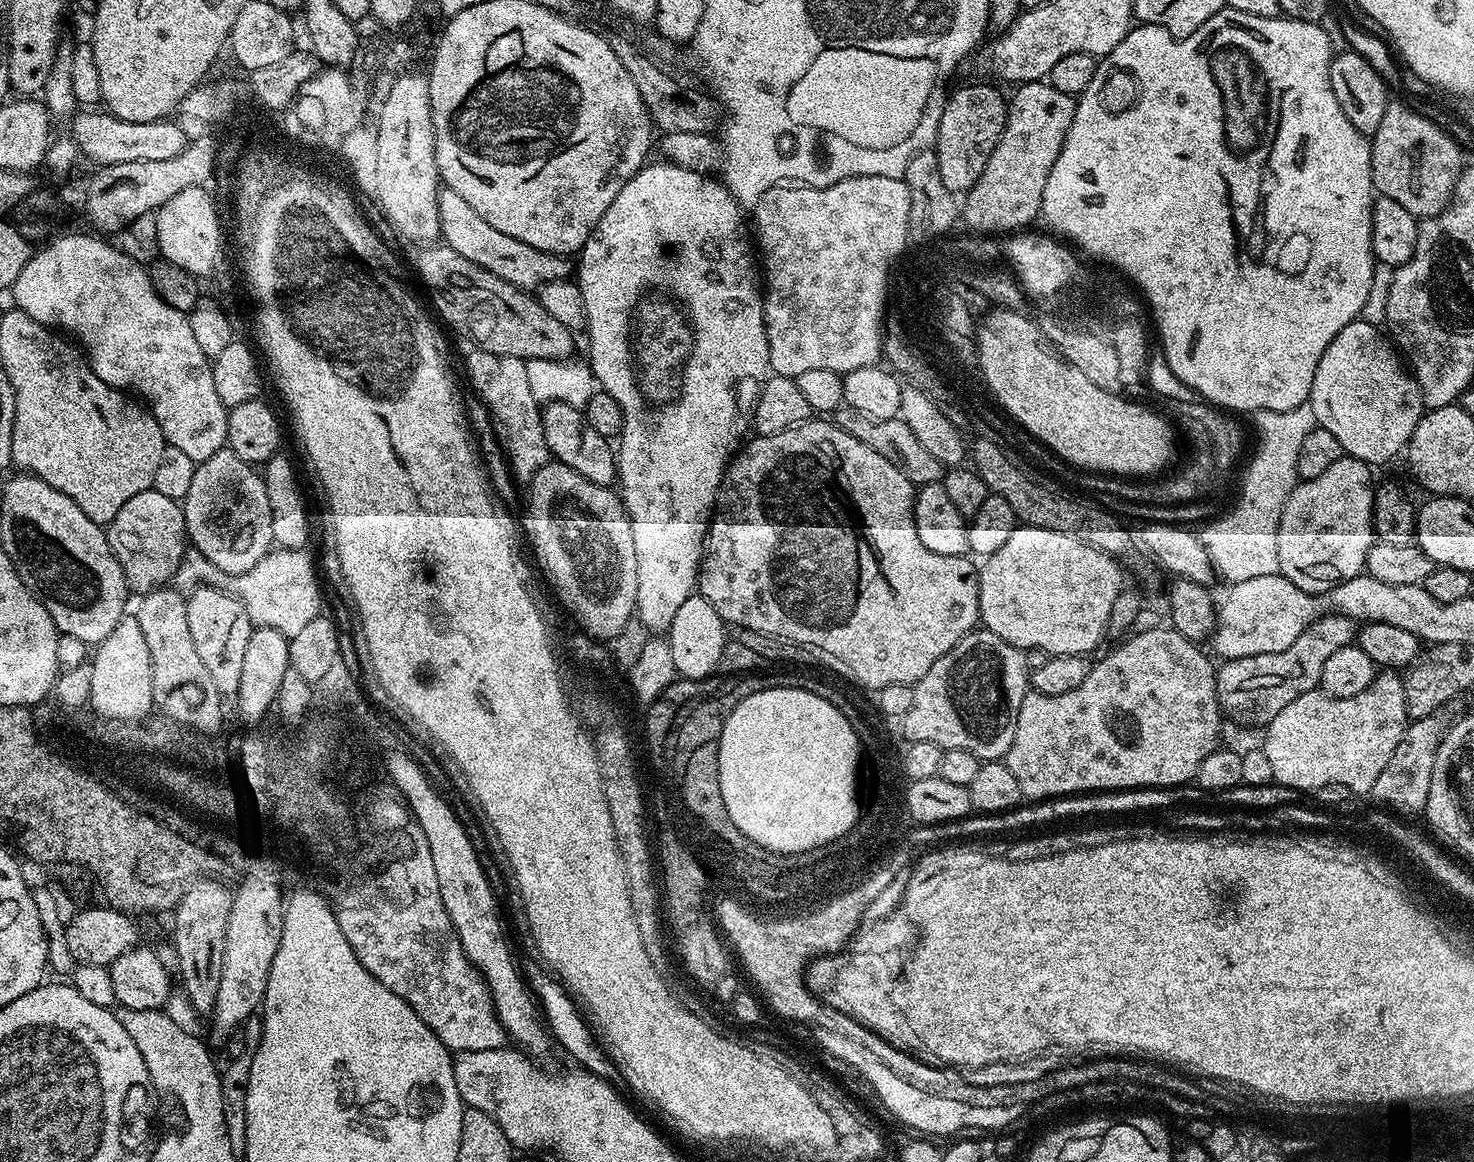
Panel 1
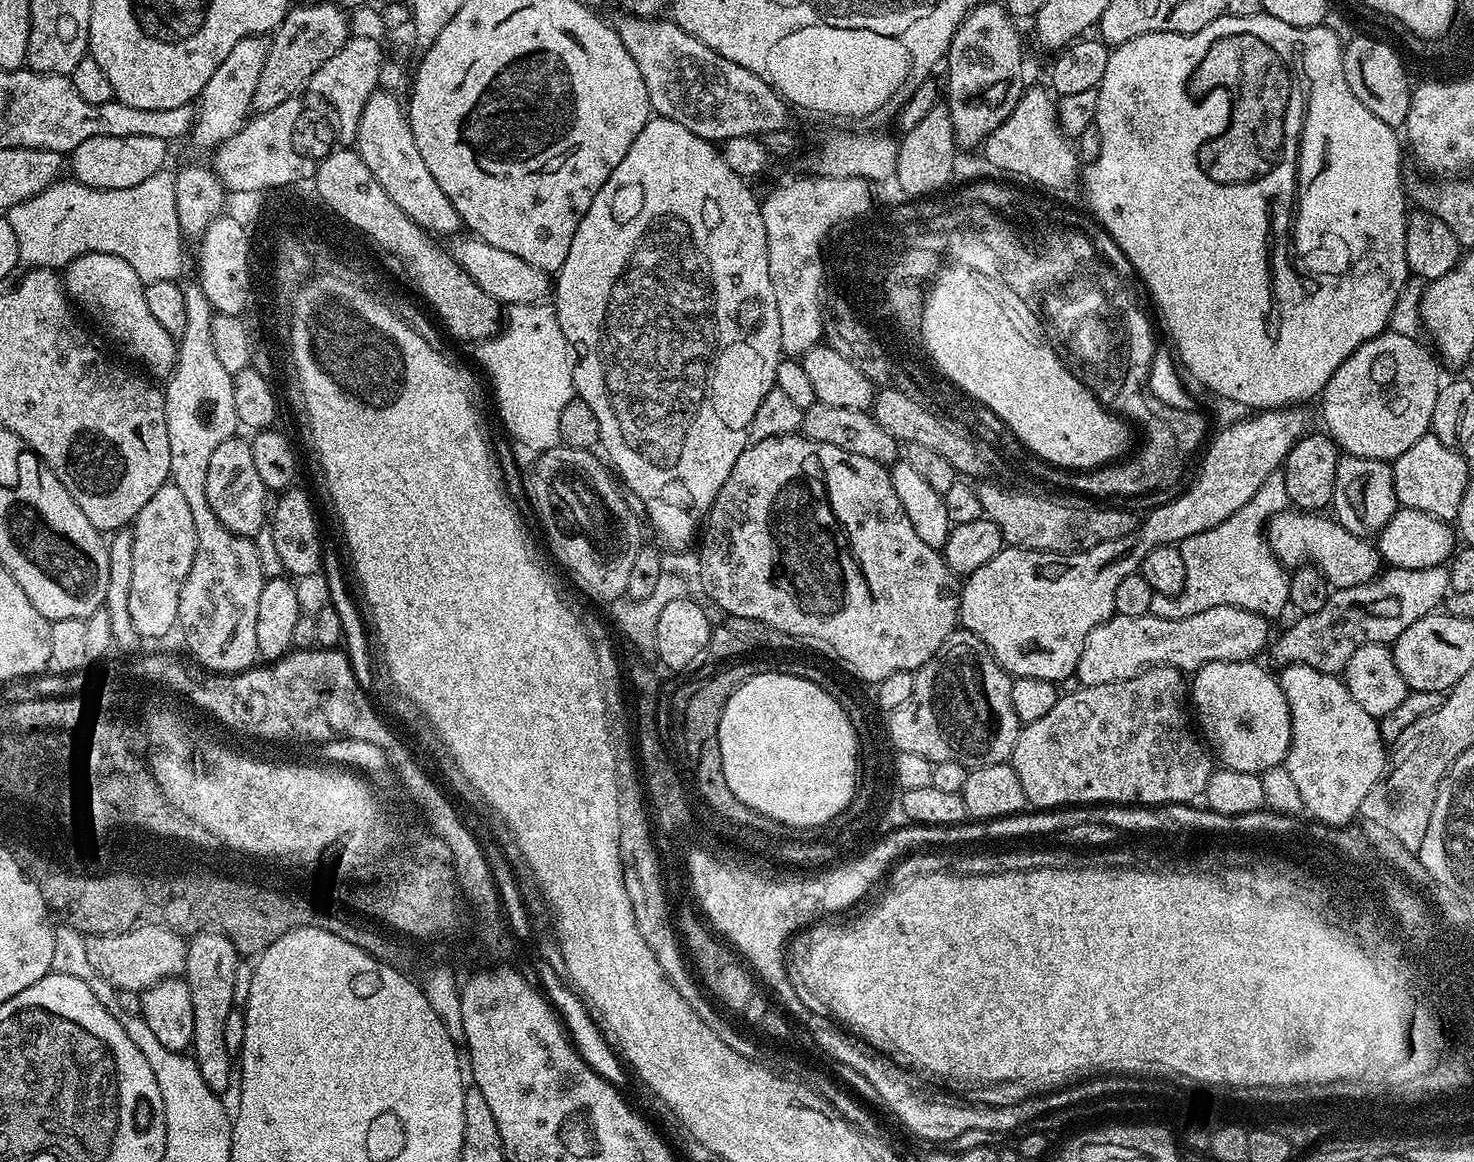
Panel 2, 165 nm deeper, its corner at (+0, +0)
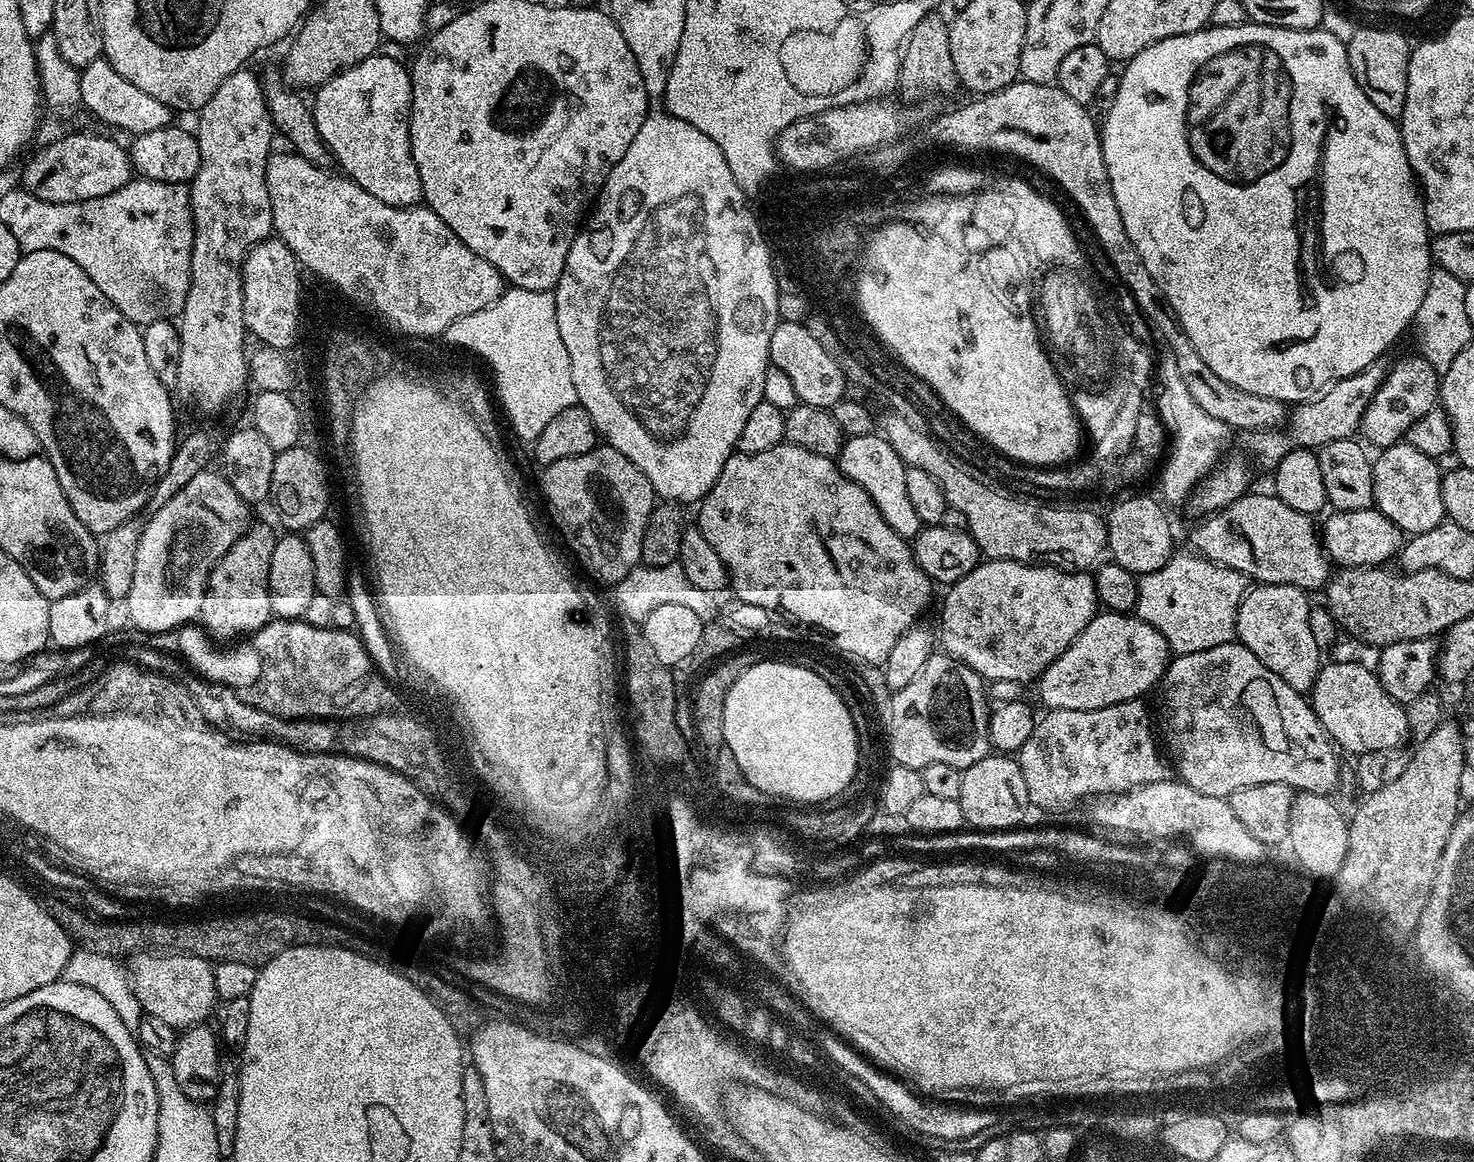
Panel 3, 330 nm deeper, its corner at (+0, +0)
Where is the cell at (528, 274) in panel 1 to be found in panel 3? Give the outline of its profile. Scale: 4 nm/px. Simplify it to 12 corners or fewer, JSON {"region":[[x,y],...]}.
{"region":[[377,54],[315,89],[339,171],[395,208],[421,203],[412,78]]}

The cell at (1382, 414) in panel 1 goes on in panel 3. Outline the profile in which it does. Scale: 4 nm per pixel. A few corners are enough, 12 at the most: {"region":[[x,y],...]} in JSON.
{"region":[[1423,356],[1394,362],[1360,431],[1380,450],[1437,405]]}

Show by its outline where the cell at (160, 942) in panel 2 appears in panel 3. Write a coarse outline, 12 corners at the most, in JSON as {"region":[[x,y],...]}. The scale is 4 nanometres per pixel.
{"region":[[197,956],[131,957],[143,1011],[175,1030],[218,1004],[215,967]]}

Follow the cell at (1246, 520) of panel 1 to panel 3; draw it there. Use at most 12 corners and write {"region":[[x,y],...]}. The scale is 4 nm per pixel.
{"region":[[1195,551],[1139,577],[1175,655],[1230,643],[1250,581]]}

